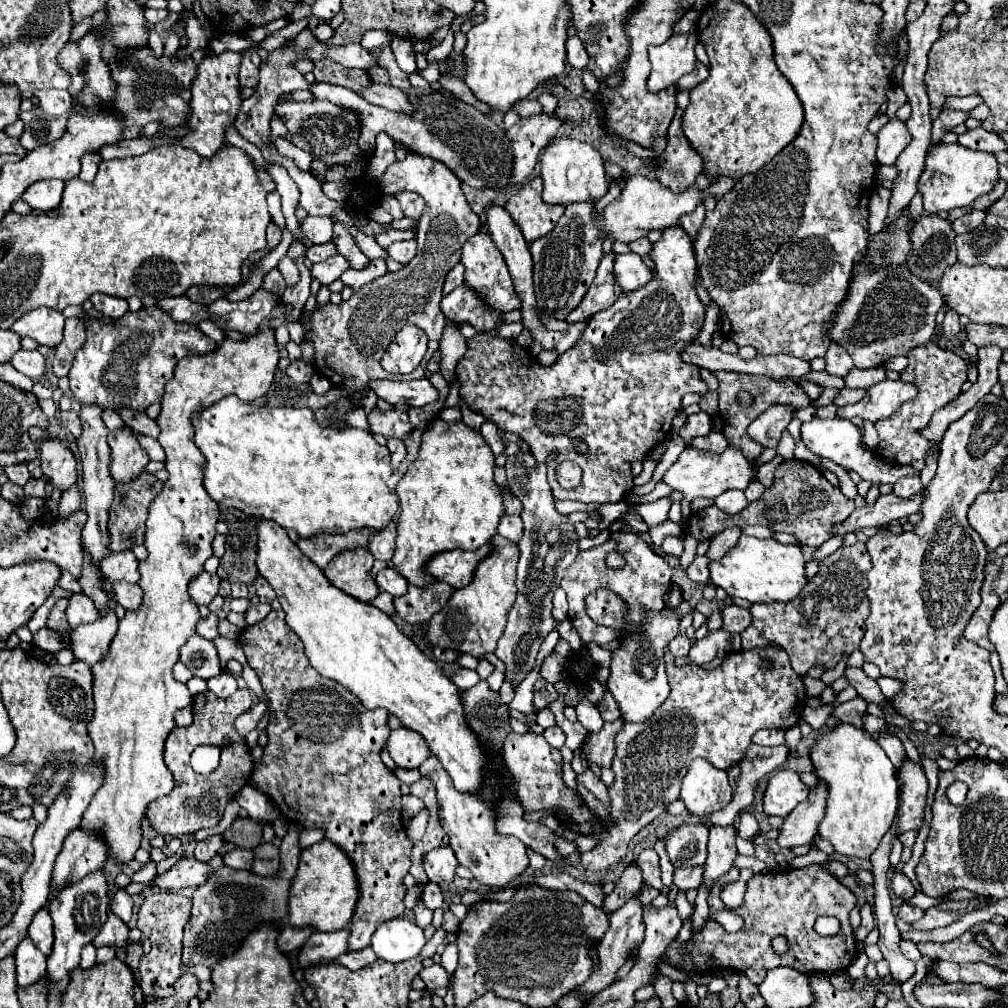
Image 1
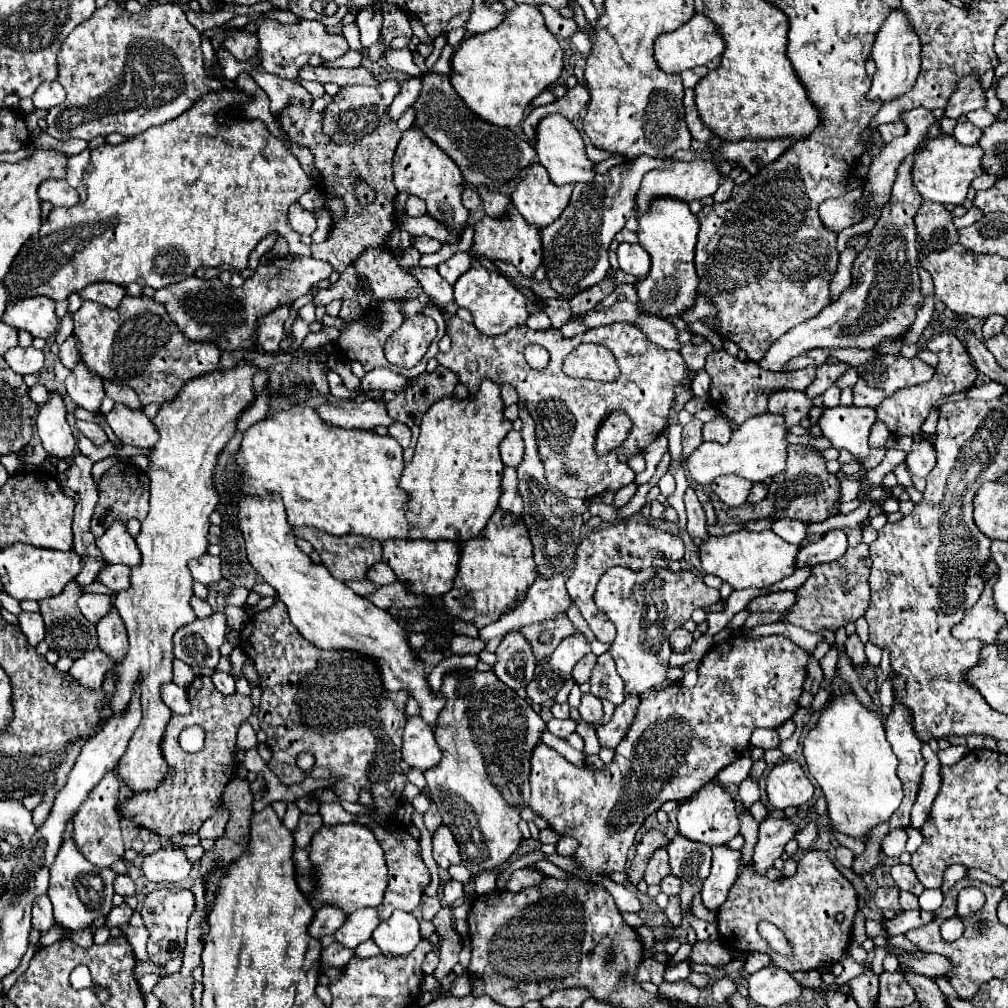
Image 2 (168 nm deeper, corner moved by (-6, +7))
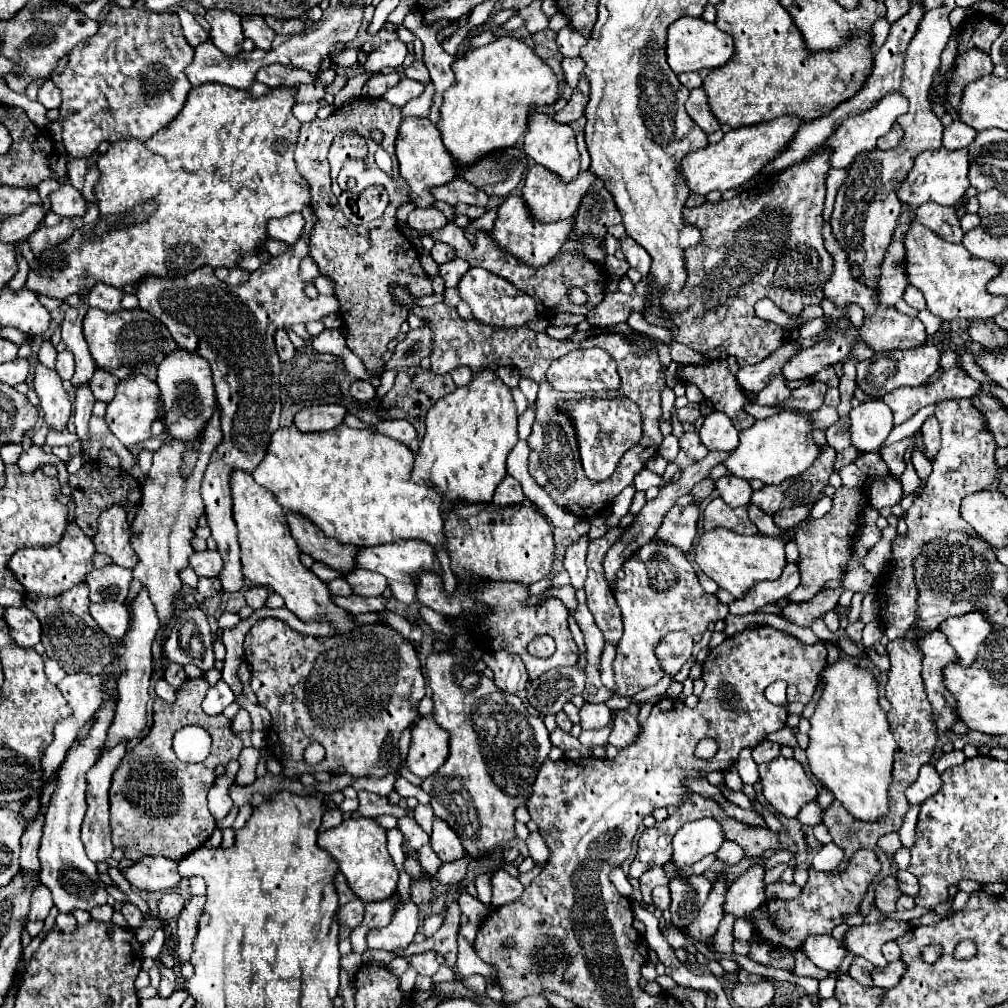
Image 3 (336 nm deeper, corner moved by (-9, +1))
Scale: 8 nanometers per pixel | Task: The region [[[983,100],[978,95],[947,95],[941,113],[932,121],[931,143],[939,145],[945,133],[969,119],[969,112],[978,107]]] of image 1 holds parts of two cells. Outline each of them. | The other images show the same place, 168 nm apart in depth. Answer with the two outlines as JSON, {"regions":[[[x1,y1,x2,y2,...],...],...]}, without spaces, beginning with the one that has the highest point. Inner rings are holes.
{"regions":[[[947,95,941,110,956,110,969,113,975,107,978,107,983,100,978,95,967,95,967,96,952,96]],[[941,110,940,115,932,121,931,143,939,145,945,133,952,131,954,127,965,123,969,119,969,113,956,110]]]}

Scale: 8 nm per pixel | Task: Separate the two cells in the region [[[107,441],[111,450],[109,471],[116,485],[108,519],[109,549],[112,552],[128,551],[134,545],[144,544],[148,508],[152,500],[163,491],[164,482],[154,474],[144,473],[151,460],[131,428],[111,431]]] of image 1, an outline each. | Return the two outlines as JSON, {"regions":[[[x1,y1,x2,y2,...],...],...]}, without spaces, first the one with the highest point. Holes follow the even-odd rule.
{"regions":[[[125,428,111,431,107,441,111,450,109,471,115,485,132,483,132,480,138,479,151,460,133,430]],[[142,473,138,479,132,480,132,483,115,486,108,519,109,549,112,552,128,551,134,545,144,544,148,508,152,500,163,491,163,486,164,482,150,473]]]}

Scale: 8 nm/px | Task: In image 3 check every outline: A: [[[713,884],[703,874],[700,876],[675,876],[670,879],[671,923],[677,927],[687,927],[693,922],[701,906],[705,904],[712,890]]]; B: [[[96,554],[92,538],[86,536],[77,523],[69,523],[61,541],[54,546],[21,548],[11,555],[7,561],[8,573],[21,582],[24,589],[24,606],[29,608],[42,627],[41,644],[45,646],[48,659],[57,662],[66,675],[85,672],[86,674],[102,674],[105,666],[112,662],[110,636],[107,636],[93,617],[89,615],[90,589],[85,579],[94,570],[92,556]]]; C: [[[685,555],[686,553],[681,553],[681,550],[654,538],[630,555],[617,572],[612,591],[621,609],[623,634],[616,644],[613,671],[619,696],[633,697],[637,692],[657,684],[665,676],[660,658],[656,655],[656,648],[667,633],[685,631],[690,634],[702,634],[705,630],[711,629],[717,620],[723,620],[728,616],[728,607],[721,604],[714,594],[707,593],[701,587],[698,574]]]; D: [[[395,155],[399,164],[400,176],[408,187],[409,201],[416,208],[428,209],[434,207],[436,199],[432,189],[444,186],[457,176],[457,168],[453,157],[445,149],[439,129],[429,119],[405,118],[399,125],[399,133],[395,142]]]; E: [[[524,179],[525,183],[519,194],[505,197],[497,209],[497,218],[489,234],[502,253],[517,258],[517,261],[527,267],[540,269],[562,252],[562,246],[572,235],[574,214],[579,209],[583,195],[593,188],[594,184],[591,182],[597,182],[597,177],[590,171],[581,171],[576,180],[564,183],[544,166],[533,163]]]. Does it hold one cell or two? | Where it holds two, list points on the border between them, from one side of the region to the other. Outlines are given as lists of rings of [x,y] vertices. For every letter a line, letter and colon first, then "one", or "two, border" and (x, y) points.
A: one
B: two, border (84, 582), (77, 583), (59, 596), (34, 595), (31, 592), (24, 593)
C: one
D: one
E: two, border (518, 194), (521, 196), (526, 211), (535, 220), (546, 223), (573, 217)

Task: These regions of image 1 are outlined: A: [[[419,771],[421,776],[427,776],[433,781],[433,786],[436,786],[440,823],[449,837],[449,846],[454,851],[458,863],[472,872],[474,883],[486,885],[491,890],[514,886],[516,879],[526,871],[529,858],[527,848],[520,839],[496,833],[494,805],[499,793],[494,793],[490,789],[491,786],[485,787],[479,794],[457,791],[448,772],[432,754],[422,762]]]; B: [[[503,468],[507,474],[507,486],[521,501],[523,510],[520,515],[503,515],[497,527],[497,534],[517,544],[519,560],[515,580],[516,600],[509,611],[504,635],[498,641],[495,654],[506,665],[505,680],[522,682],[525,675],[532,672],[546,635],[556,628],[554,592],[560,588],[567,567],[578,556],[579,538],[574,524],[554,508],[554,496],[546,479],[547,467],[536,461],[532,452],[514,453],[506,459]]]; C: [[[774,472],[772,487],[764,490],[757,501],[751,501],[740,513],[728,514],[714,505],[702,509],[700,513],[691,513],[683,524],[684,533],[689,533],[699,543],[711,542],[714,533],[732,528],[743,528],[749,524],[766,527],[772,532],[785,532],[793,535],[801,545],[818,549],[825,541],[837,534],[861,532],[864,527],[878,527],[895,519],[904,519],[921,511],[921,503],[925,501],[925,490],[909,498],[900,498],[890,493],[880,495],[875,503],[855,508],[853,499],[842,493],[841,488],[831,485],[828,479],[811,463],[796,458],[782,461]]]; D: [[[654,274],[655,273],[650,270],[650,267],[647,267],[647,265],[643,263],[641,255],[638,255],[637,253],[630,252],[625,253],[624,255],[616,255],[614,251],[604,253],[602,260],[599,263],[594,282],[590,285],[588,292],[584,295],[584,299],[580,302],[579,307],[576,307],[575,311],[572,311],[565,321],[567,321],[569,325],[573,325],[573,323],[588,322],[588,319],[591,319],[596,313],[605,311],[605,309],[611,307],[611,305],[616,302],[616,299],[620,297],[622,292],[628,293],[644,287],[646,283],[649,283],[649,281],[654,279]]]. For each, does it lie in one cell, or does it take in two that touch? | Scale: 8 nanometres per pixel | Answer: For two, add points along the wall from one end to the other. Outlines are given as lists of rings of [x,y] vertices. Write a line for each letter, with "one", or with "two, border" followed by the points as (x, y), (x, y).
A: one
B: two, border (520, 515), (523, 534), (517, 544)
C: two, border (855, 508), (833, 530), (836, 534)
D: two, border (616, 255), (612, 266), (612, 276), (622, 291)

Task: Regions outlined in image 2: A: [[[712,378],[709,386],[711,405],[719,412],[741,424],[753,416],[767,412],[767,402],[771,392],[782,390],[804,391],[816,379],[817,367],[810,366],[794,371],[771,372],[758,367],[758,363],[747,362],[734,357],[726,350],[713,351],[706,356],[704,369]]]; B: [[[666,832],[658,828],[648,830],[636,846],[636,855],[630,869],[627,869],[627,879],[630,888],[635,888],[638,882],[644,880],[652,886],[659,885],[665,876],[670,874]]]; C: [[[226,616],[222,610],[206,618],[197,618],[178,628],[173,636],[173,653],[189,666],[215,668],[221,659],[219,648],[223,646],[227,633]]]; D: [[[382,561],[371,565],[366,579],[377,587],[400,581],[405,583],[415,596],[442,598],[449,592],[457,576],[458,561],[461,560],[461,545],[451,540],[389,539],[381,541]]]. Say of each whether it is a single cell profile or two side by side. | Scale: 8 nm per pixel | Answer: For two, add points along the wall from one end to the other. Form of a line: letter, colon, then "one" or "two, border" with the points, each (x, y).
A: one
B: two, border (666, 849), (660, 848), (648, 860), (643, 870), (643, 879)
C: one
D: two, border (380, 561), (383, 561), (388, 566), (397, 580)

